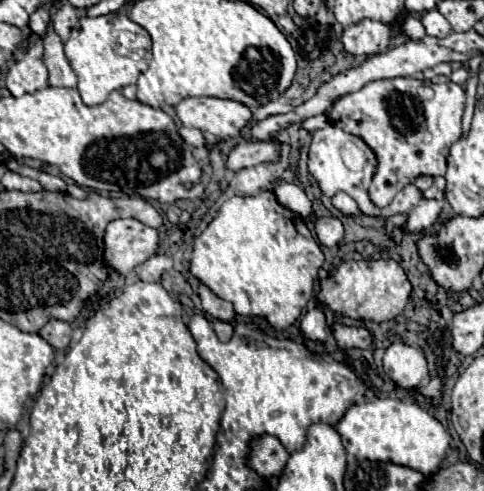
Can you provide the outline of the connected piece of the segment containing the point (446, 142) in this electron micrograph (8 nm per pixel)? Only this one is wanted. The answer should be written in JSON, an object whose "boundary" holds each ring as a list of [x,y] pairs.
{"boundary":[[[391,78],[369,82],[361,90],[341,96],[329,118],[341,130],[361,136],[375,150],[377,172],[369,186],[369,198],[377,208],[385,208],[417,176],[445,176],[449,148],[461,138],[463,110],[465,90],[455,82],[431,84],[415,78]]]}

